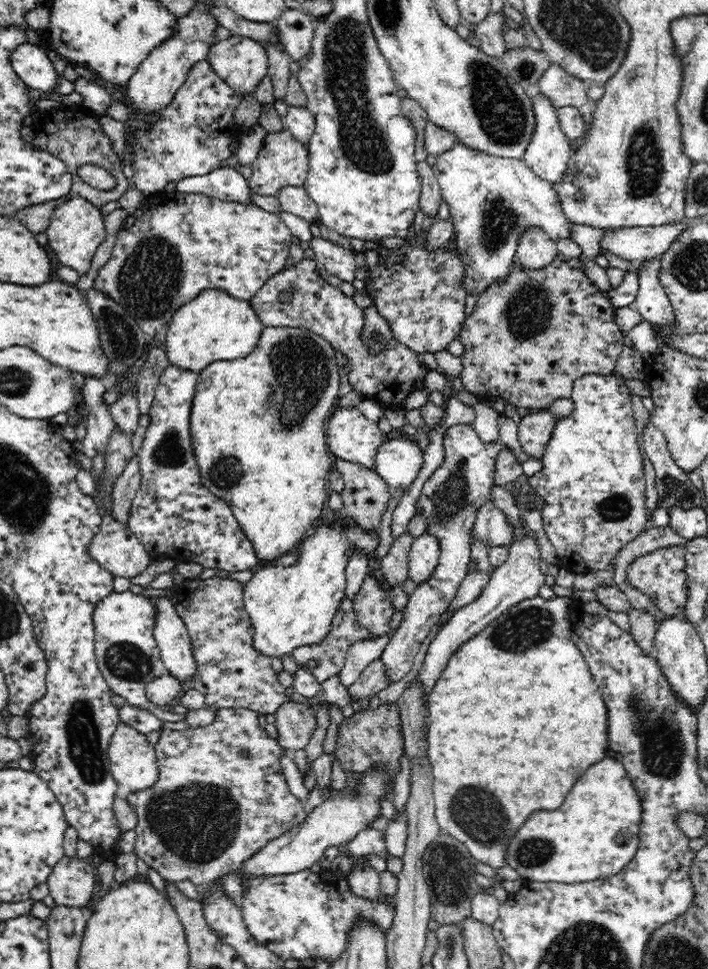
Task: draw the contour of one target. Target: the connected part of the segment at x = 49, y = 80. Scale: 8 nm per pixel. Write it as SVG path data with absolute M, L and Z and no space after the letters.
M30 42L26 44L20 44L18 48L15 48L10 55L10 62L13 66L14 72L18 75L18 78L24 82L25 86L37 88L40 92L54 92L54 88L58 86L54 67L43 49L38 44L32 44Z

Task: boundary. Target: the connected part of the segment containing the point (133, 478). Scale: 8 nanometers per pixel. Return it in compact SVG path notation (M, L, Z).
M136 453L121 470L113 484L113 516L122 523L126 523L128 520L132 500L140 488L141 480L140 457Z

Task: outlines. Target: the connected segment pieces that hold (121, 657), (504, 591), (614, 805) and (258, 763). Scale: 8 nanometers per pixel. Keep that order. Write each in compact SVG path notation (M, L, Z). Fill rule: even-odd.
M128 590L121 593L112 591L100 600L93 614L98 666L110 688L138 708L152 708L146 698L146 685L167 672L154 636L156 612L156 603L149 596Z
M494 484L492 499L495 506L508 515L508 519L510 519L510 523L514 527L514 540L508 546L509 553L506 562L494 569L482 594L474 602L458 608L430 641L422 666L415 678L415 682L421 686L424 709L426 710L429 708L428 696L432 694L432 688L436 686L436 682L442 676L442 672L450 662L450 658L464 646L464 643L468 642L470 638L478 636L495 618L512 608L512 605L535 597L539 594L540 588L548 584L549 578L540 569L542 559L536 535L532 532L522 533L522 529L516 527L518 520L523 521L523 518L519 515L519 508L512 496L512 488L498 488Z
M604 758L592 764L580 780L576 780L574 790L566 796L566 802L556 812L536 812L530 816L528 824L516 834L506 852L507 866L512 866L528 881L561 882L576 884L605 879L619 873L632 862L640 845L640 822L644 814L642 799L634 787L620 761Z
M222 708L219 710L219 716L213 721L213 724L204 728L195 728L195 730L182 730L182 732L172 732L170 730L162 730L162 739L155 745L156 755L159 764L159 780L151 787L142 792L132 792L128 794L126 799L130 806L136 809L137 823L135 826L138 835L136 840L136 849L134 854L146 864L149 868L154 868L160 872L163 879L172 882L180 882L181 880L192 880L197 886L203 887L209 882L216 881L222 876L232 874L244 866L244 862L248 862L260 850L263 850L272 841L294 828L297 824L304 822L307 817L304 803L298 799L288 787L283 770L281 769L279 760L282 756L281 746L279 742L270 738L270 734L258 726L261 714L253 712L246 708ZM241 750L250 752L253 757L242 757Z

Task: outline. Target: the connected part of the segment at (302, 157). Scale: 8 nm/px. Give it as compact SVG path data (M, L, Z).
M287 129L279 133L267 133L259 148L257 157L248 161L252 176L248 178L249 188L258 196L277 196L287 186L303 186L309 167L308 147L300 144Z

